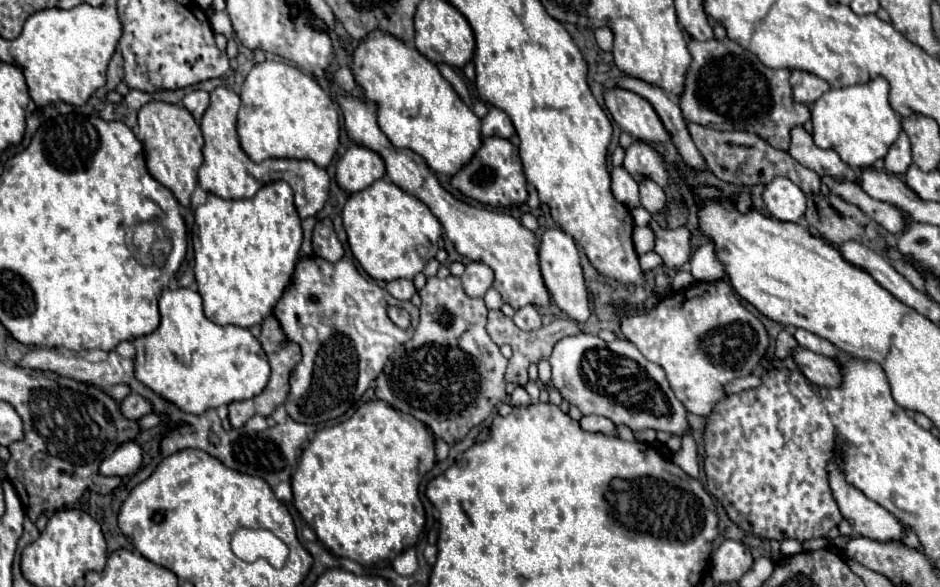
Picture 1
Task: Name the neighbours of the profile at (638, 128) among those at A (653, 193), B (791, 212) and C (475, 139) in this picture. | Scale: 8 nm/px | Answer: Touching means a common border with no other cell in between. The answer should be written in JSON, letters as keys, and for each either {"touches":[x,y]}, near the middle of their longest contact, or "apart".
{"A":"apart","B":"apart","C":"apart"}

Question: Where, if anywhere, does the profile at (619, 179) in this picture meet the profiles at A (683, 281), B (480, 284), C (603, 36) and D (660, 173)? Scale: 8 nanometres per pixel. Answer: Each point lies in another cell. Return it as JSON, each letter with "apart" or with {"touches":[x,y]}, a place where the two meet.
{"A":"apart","B":"apart","C":"apart","D":{"touches":[630,174]}}

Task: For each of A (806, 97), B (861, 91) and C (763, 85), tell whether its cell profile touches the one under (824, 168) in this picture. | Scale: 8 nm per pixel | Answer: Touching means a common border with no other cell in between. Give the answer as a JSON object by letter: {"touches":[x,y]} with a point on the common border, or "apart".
{"A":"apart","B":{"touches":[835,152]},"C":{"touches":[790,135]}}

